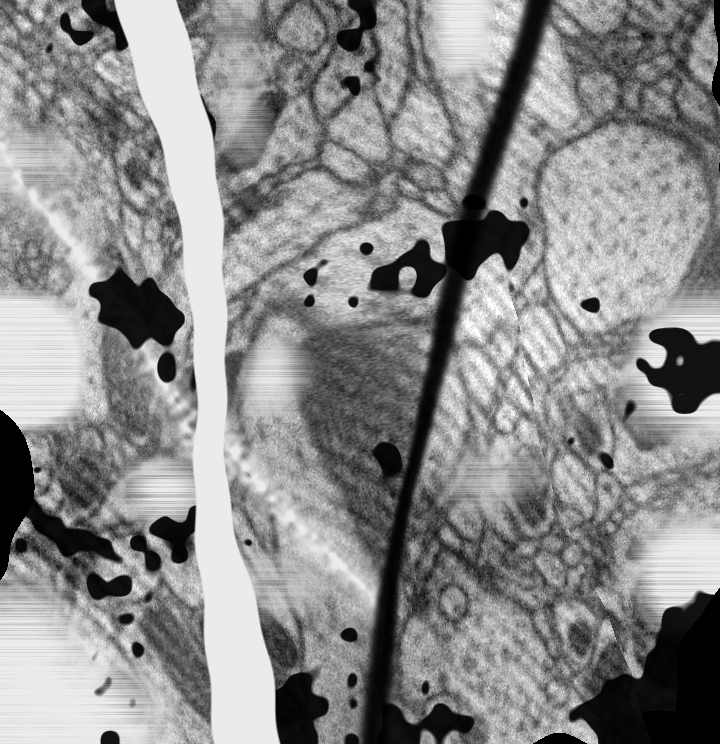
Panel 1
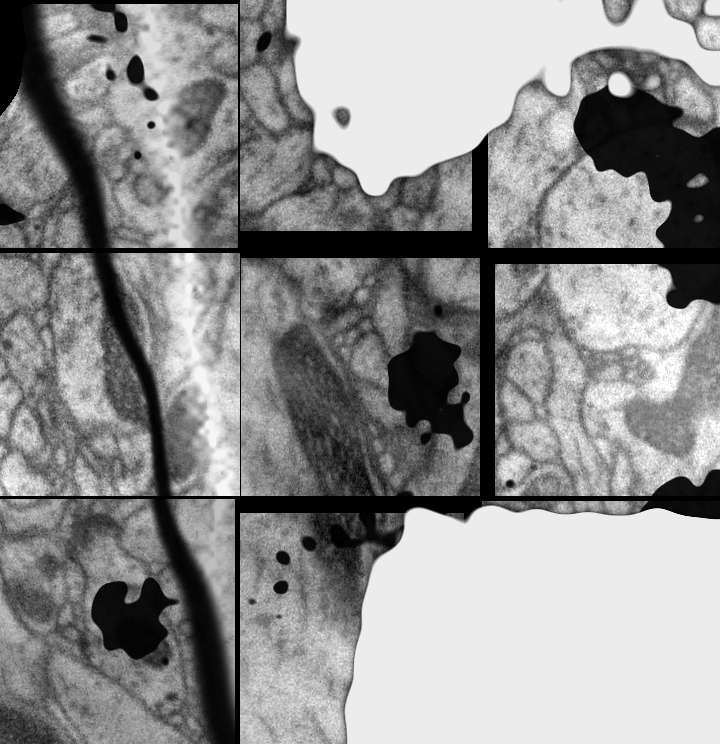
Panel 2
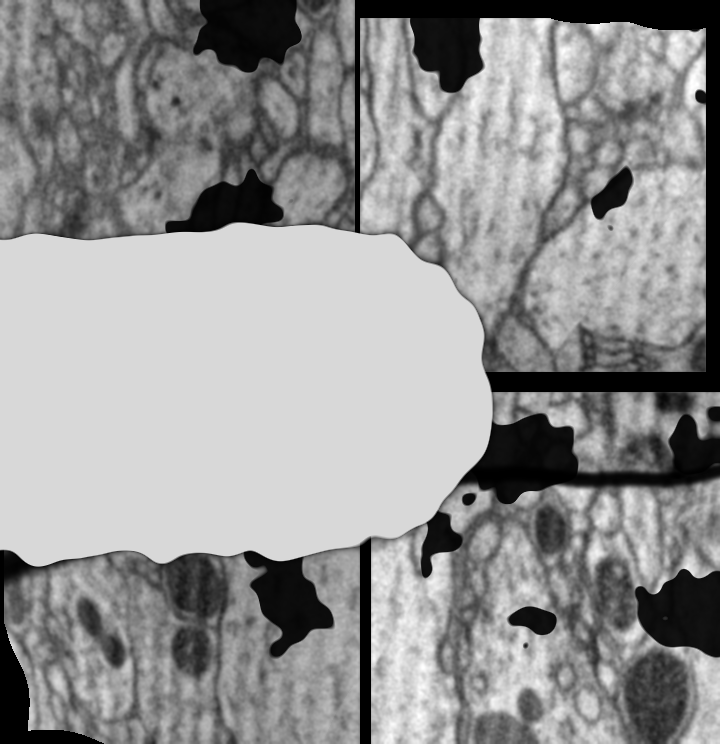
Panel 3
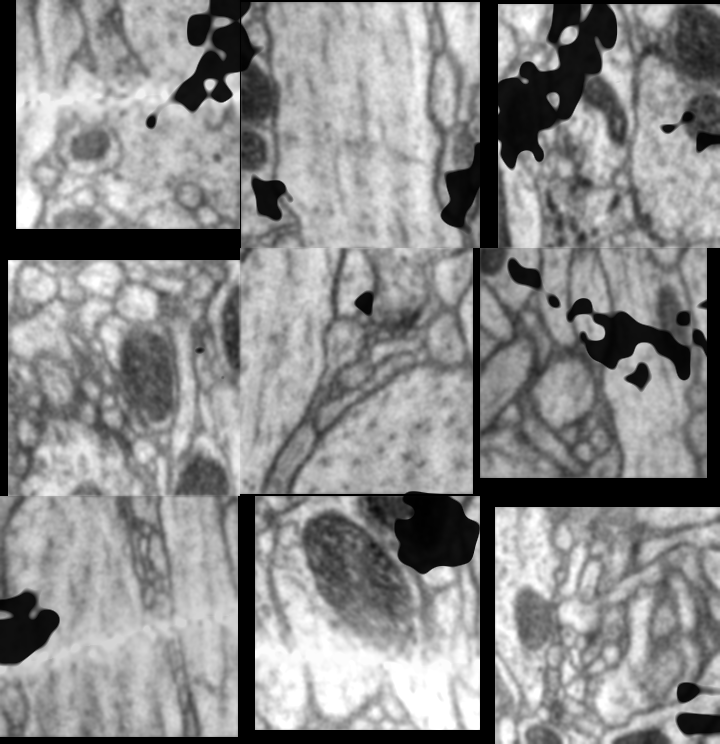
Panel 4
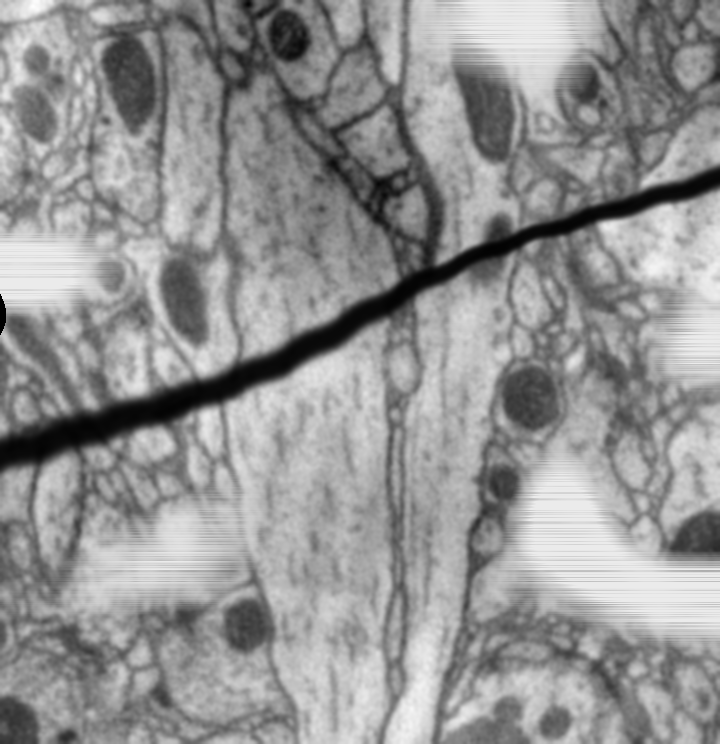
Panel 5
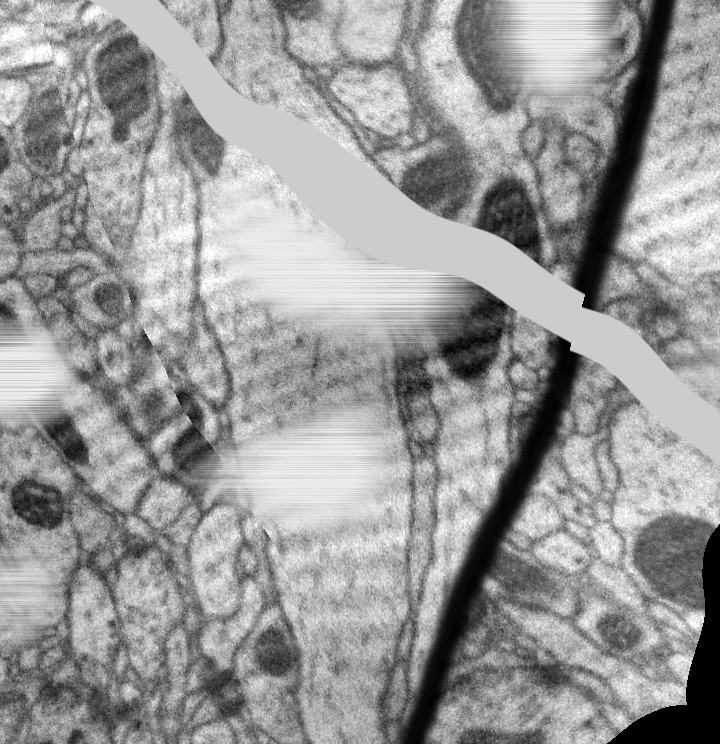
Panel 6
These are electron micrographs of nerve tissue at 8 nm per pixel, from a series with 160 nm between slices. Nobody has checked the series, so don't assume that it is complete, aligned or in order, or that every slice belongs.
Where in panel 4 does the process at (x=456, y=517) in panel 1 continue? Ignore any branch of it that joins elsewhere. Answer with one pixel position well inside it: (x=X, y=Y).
(x=34, y=285)

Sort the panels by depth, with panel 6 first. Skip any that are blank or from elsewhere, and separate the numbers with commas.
6, 5, 4, 3, 2, 1

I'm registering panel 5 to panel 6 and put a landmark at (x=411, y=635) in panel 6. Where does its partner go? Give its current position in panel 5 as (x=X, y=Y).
(x=397, y=598)

